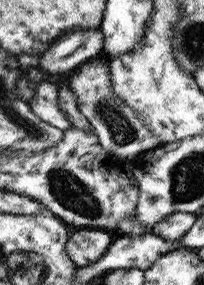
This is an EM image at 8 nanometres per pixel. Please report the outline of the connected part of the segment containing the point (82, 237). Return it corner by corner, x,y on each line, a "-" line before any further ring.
79,228
66,241
65,249
69,257
78,267
91,265
99,259
110,246
110,231
89,228

